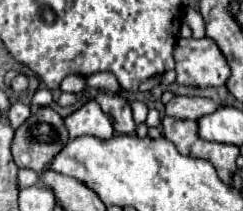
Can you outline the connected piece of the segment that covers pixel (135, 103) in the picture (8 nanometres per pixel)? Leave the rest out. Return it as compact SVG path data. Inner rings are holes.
M131 98L131 108L133 108L133 118L135 118L135 122L137 122L137 124L145 122L145 118L147 118L147 104Z

